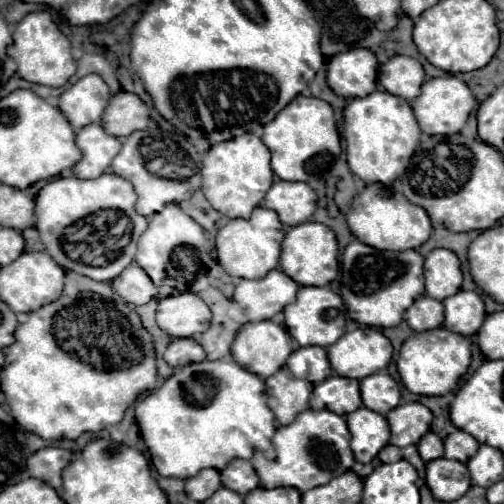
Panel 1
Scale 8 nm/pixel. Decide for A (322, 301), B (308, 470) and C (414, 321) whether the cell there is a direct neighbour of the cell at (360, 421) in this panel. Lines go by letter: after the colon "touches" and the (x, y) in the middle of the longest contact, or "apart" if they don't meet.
A: apart
B: touches (349, 440)
C: apart

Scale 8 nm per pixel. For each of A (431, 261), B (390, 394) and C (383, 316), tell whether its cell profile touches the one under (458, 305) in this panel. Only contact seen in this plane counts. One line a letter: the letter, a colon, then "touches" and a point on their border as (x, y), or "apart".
A: touches (452, 295)
B: apart
C: apart

